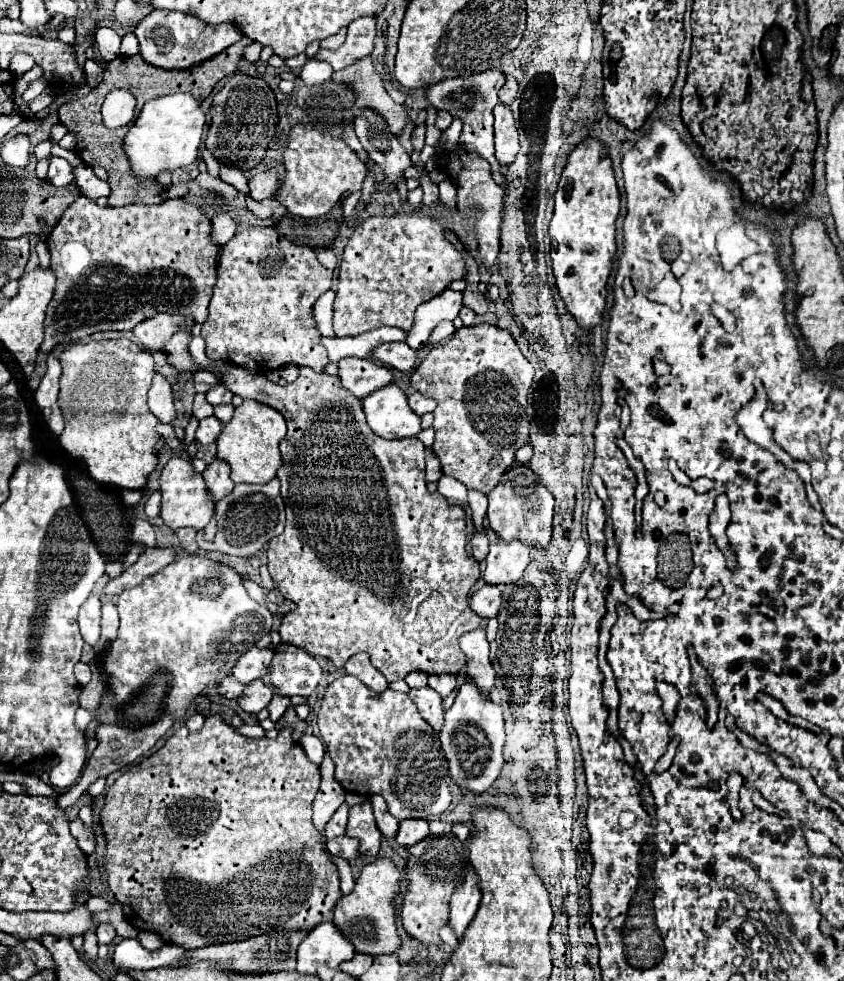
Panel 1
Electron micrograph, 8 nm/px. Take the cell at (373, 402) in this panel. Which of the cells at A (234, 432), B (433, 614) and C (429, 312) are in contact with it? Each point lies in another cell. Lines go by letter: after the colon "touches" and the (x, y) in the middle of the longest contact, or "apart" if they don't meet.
A: apart
B: touches (376, 433)
C: apart

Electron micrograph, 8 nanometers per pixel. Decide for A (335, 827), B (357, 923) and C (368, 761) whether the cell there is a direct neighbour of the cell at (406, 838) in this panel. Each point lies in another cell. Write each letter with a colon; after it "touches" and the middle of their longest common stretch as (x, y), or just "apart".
A: apart
B: apart
C: touches (415, 818)

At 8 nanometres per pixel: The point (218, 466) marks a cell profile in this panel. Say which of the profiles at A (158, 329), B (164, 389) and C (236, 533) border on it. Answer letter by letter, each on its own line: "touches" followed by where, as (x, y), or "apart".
A: apart
B: apart
C: touches (226, 496)

